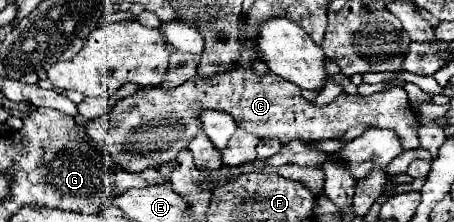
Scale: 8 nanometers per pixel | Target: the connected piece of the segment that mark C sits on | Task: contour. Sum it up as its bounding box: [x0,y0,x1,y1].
[85,66,421,174]

